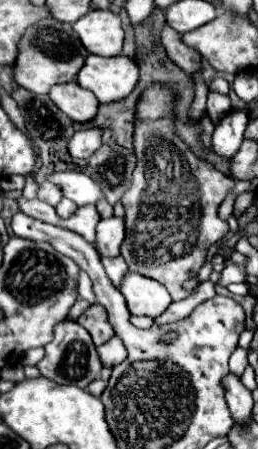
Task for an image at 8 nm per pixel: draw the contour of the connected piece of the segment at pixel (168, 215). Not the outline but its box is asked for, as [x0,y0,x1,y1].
[121,84,235,300]

